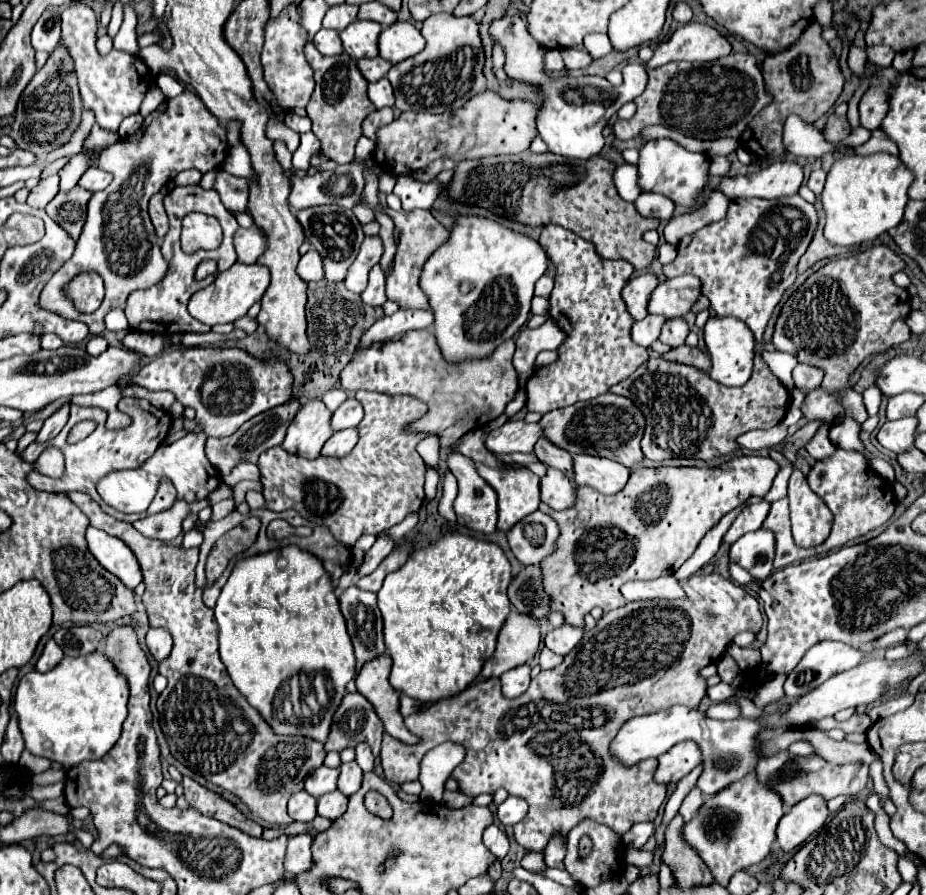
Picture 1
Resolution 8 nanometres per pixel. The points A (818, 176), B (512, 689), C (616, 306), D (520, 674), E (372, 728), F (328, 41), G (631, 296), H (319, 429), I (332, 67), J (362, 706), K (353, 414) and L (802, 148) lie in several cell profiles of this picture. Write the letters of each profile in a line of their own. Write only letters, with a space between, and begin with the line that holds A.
A
B D
C
E J
F
G
H
I
K
L

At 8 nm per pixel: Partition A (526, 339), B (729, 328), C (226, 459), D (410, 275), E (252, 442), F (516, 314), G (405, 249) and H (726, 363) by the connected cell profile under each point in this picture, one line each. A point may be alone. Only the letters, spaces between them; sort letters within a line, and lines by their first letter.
A
B H
C E
D G
F

